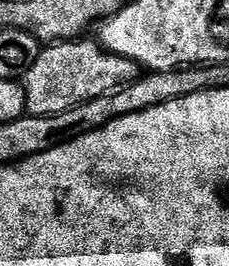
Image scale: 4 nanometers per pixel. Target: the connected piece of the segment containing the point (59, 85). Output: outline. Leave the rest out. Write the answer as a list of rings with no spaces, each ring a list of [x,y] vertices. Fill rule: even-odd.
[[[62,41],[46,46],[27,69],[23,80],[25,109],[29,115],[58,115],[92,99],[111,95],[137,82],[137,64],[122,55],[112,55],[98,42]]]

